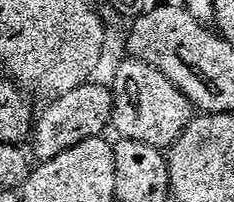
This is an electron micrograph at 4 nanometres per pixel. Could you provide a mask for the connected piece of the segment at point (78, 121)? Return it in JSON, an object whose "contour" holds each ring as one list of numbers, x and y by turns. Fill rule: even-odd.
{"contour":[[89,81,83,83,78,89,57,94,55,98,53,98,56,100,54,100,41,115,39,112,38,118,34,123,34,130,30,140,30,146,32,146,33,151,31,151,31,154,33,156,36,154,38,157,37,160,47,161,54,157,58,157,82,141,101,138,101,136,105,134,104,130,109,130,112,121,112,110,116,108,114,91,111,86,103,87,102,84,96,82,97,81]]}

